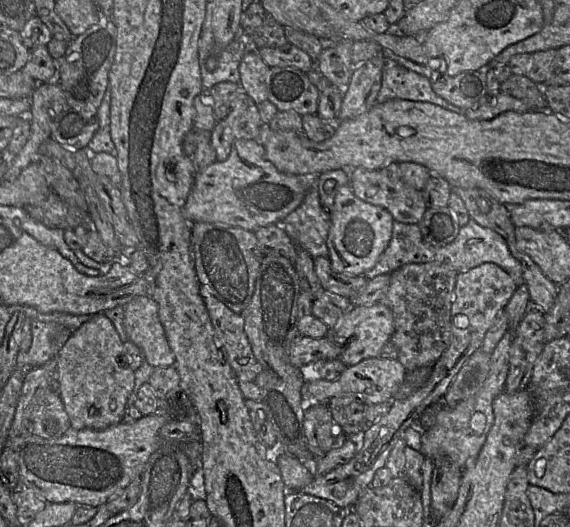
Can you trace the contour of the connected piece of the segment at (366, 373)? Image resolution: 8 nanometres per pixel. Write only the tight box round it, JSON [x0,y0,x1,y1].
[302,357,407,405]

